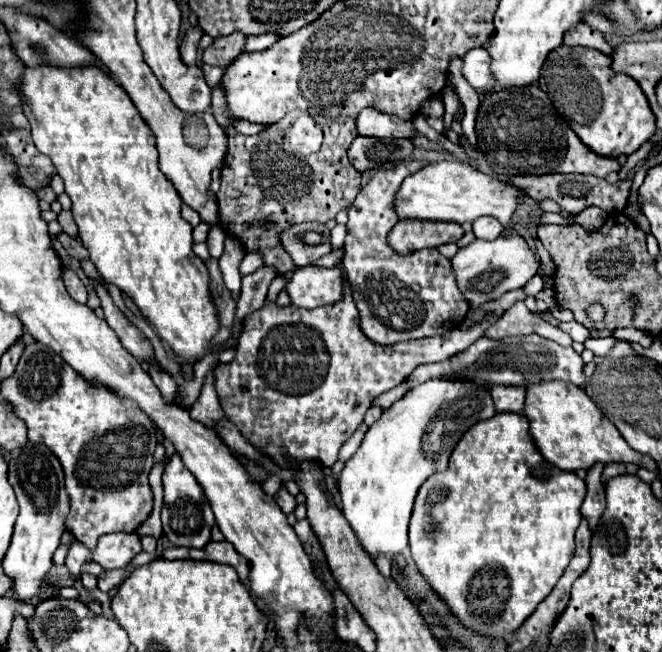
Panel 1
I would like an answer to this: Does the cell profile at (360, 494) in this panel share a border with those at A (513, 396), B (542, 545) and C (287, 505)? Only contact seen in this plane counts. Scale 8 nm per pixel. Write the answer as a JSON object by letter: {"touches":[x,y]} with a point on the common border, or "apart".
{"A":{"touches":[492,401]},"B":{"touches":[439,472]},"C":"apart"}

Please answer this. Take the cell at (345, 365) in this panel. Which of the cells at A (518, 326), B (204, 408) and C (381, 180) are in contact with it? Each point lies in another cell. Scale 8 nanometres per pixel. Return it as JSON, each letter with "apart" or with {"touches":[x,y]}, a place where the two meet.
{"A":{"touches":[491,325]},"B":{"touches":[216,393]},"C":{"touches":[379,343]}}

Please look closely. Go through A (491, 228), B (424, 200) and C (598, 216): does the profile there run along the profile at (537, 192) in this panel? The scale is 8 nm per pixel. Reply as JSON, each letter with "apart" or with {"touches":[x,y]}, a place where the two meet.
{"A":"apart","B":{"touches":[517,188]},"C":{"touches":[593,205]}}

